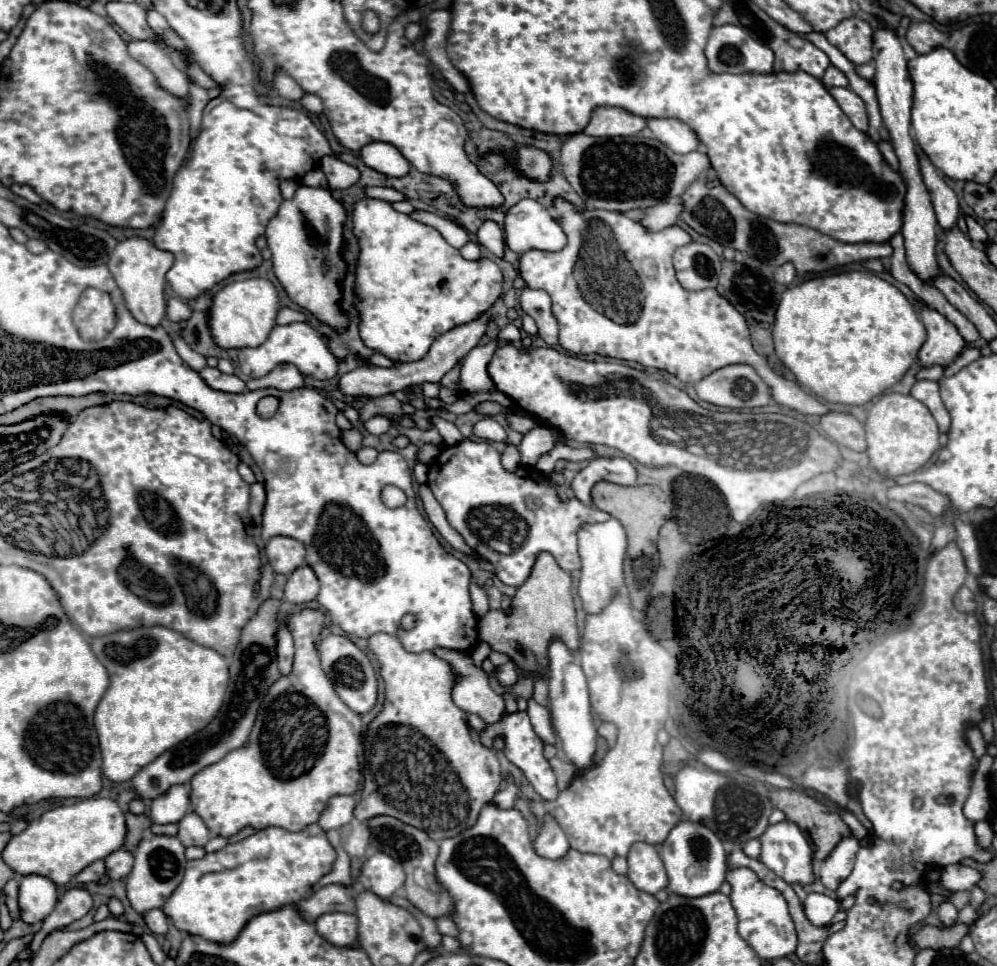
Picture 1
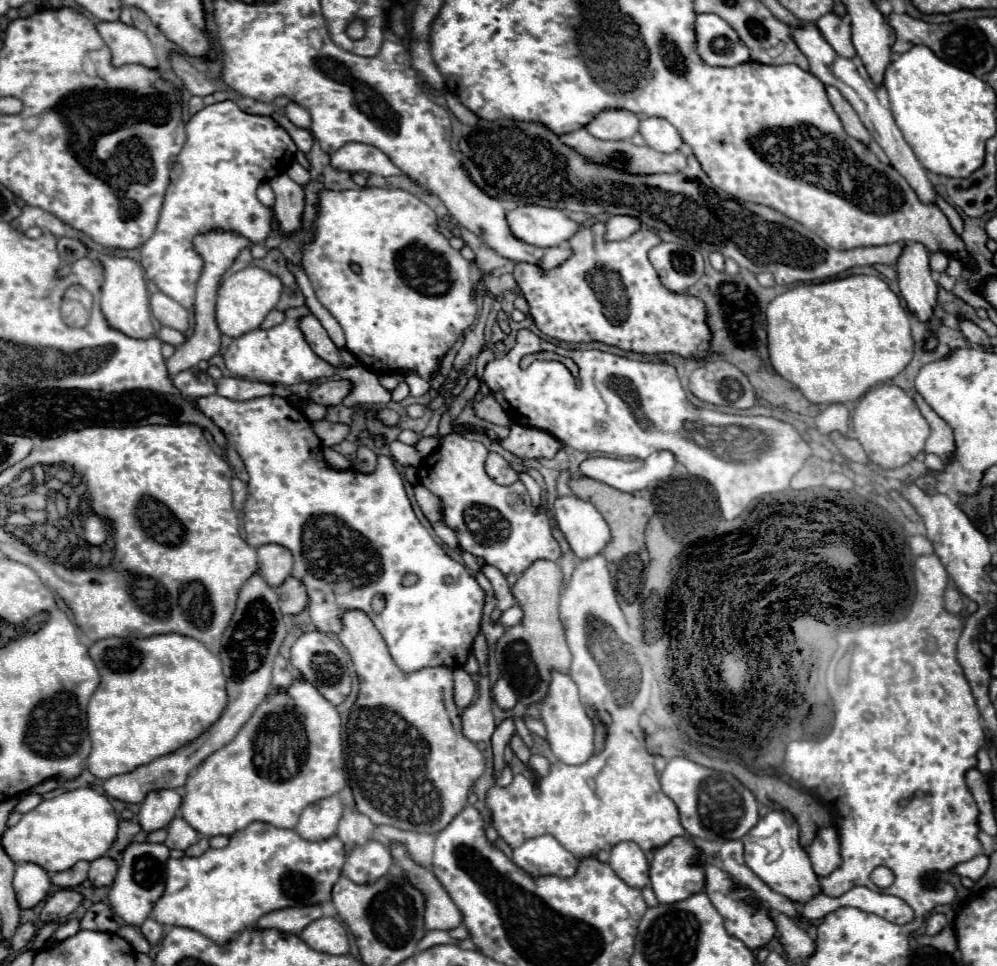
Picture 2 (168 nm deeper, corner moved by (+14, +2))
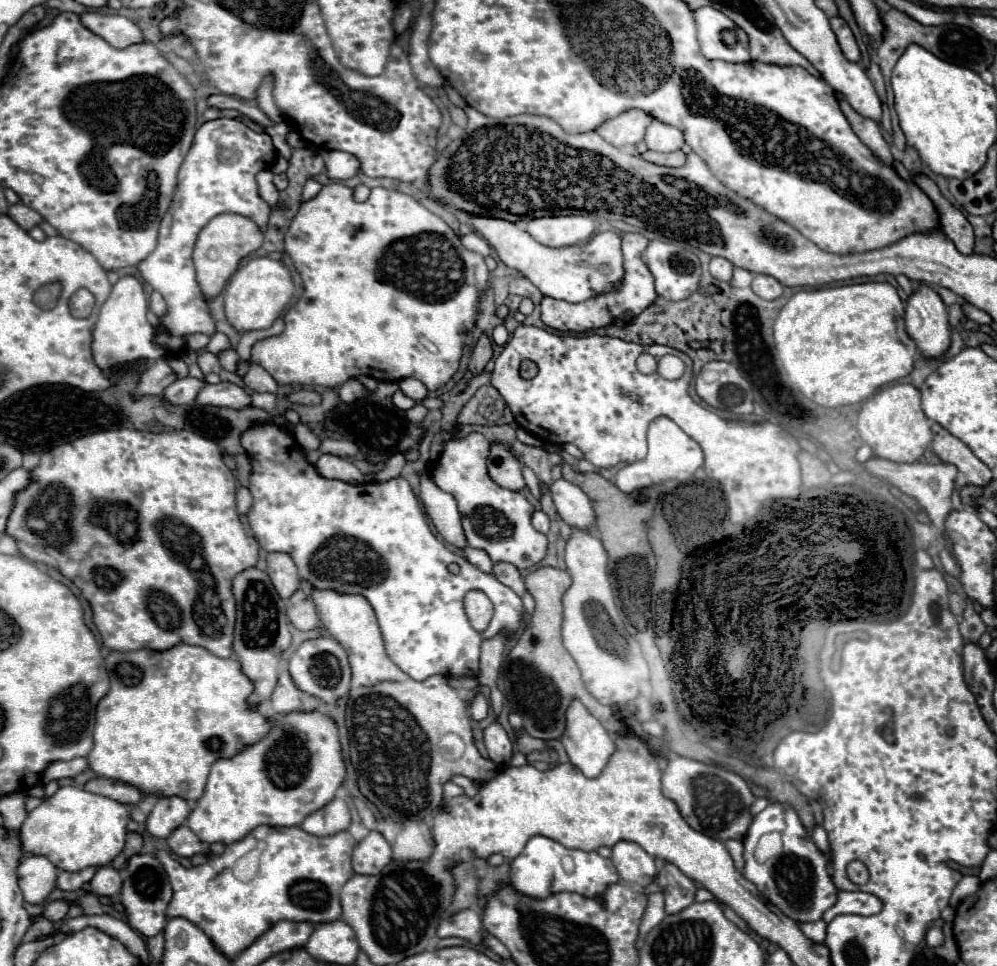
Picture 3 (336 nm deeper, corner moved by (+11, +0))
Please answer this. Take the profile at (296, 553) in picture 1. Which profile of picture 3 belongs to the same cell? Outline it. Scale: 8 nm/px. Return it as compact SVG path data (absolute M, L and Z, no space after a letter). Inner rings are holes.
M272 552L266 556L266 564L268 564L266 572L272 578L272 584L280 598L292 596L300 586L300 576L292 558L282 552Z

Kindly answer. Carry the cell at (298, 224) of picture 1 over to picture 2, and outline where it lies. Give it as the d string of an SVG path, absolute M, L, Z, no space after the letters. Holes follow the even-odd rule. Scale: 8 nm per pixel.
M287 174L275 176L273 180L269 180L269 184L275 192L273 212L279 220L279 228L289 234L301 226L303 188L297 182L293 182Z

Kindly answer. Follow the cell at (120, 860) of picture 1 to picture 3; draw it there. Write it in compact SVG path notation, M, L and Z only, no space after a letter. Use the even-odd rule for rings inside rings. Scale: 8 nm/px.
M112 866L98 868L98 872L90 880L90 890L96 896L114 896L120 892L120 886L122 886L122 878L118 870Z

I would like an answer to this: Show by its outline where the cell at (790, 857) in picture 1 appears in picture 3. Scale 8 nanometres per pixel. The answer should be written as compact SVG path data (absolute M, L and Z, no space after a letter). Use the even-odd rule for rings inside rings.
M770 804L764 812L754 816L752 826L748 828L748 834L744 838L744 876L756 884L756 888L774 904L778 906L788 918L796 922L812 922L816 918L822 918L824 910L828 910L838 896L836 886L832 884L832 878L826 872L828 858L814 846L810 840L808 830L802 826L798 814L788 804ZM768 832L780 832L784 850L780 858L770 858L768 862L760 864L754 858L754 848L762 834Z

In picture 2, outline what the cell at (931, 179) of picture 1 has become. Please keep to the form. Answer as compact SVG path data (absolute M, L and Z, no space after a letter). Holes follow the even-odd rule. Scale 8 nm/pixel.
M803 22L799 28L793 28L791 30L791 36L795 40L795 44L799 46L799 50L805 54L805 58L809 60L809 72L813 76L817 76L825 86L835 86L843 98L853 106L853 110L859 114L861 122L865 124L865 128L871 132L873 140L885 150L885 154L889 156L891 160L891 166L911 184L911 188L917 192L917 196L921 198L921 202L929 204L929 202L935 202L935 190L927 178L927 170L919 164L919 160L915 158L911 146L905 142L901 130L897 128L895 120L893 120L893 114L883 108L877 100L877 92L859 76L855 64L849 60L849 58L843 58L839 56L831 44L823 38L823 34L819 32L819 28L815 26L815 22Z

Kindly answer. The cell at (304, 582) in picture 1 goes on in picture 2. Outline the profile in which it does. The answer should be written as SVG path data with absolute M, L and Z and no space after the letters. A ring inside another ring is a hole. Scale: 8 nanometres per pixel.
M287 578L281 588L277 588L279 600L281 600L281 612L283 614L301 614L303 608L307 606L307 592L301 580L297 578Z

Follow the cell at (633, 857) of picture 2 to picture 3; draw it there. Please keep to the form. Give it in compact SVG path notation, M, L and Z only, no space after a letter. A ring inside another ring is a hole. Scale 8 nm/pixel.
M618 842L612 846L612 864L622 882L648 886L656 878L654 858L634 842Z

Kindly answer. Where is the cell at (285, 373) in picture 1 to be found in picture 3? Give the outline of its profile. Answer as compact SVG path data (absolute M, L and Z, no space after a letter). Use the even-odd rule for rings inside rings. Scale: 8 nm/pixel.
M220 382L220 384L206 384L204 390L196 396L196 402L202 406L208 404L208 406L226 406L226 408L246 408L252 404L252 398L238 384Z

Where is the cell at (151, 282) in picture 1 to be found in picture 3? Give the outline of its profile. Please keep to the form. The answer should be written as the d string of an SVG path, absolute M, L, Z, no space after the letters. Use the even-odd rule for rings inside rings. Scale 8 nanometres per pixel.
M122 276L112 286L108 300L100 308L98 322L94 328L92 352L94 352L98 366L106 374L110 374L114 368L118 368L126 362L134 362L140 358L162 360L168 356L168 350L156 342L156 330L154 330L154 326L150 326L146 314L148 314L148 300L146 300L142 282L134 276Z

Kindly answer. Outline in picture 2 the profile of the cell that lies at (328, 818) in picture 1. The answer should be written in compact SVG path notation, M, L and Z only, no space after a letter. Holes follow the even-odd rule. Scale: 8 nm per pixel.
M337 796L323 798L307 806L295 826L295 832L305 840L327 840L335 836L343 816L343 804Z

